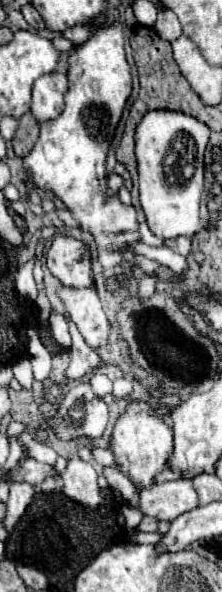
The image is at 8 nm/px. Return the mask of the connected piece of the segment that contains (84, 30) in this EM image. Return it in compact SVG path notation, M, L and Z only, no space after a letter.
M74 26L74 28L64 30L64 32L62 32L62 38L70 40L72 44L80 44L80 42L84 42L84 40L88 38L90 30L92 30L90 26Z

